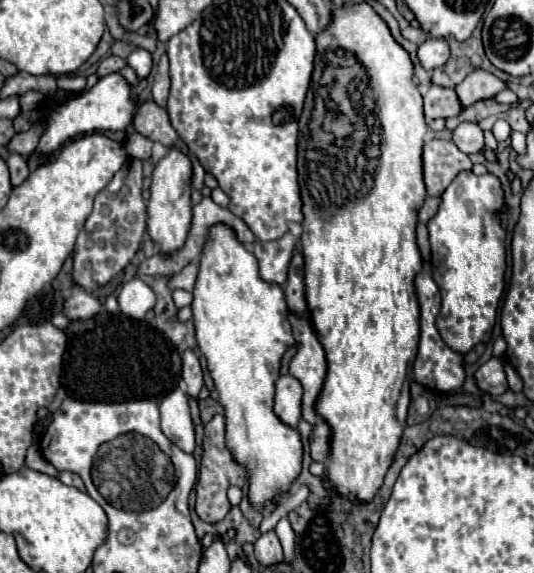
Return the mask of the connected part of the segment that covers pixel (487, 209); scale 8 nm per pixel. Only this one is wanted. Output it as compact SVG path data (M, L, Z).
M461 172L449 188L441 194L437 214L427 222L431 242L431 266L433 280L441 290L441 312L437 316L437 328L441 338L457 352L467 354L475 344L489 342L491 330L497 318L497 306L505 290L505 232L495 212L503 208L501 182L493 174L475 176L473 172Z

